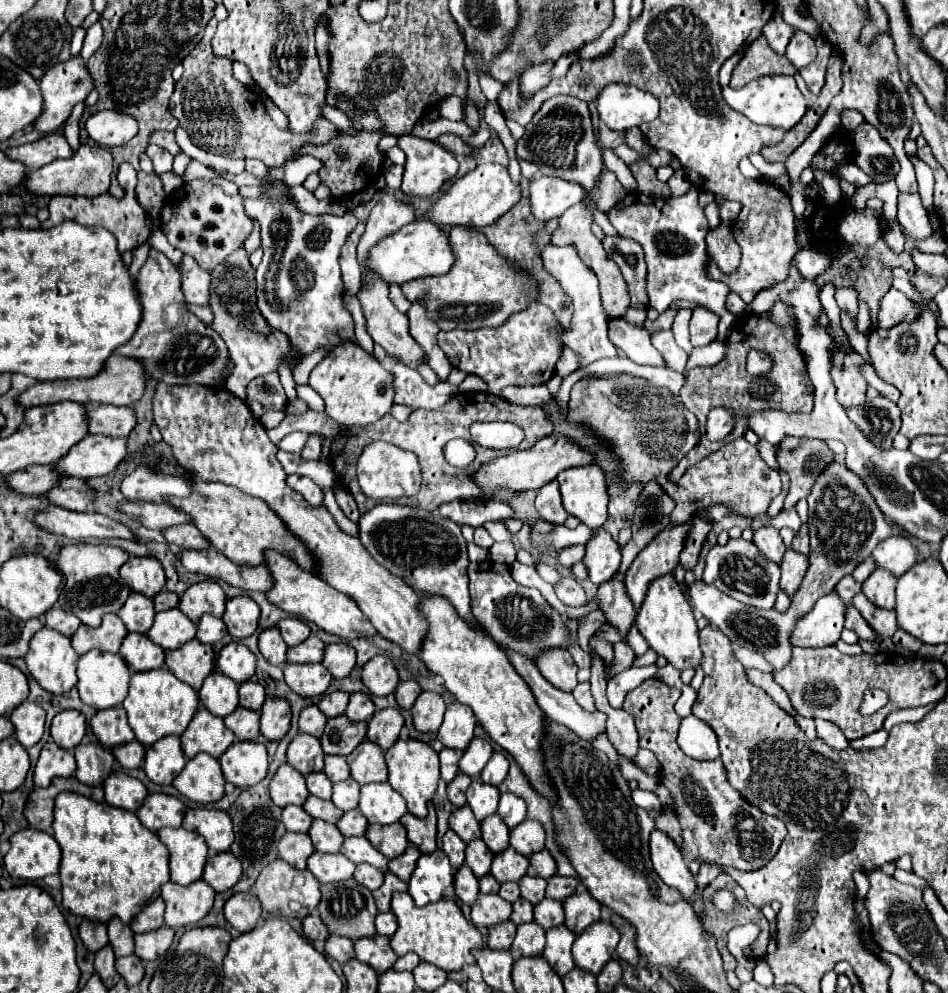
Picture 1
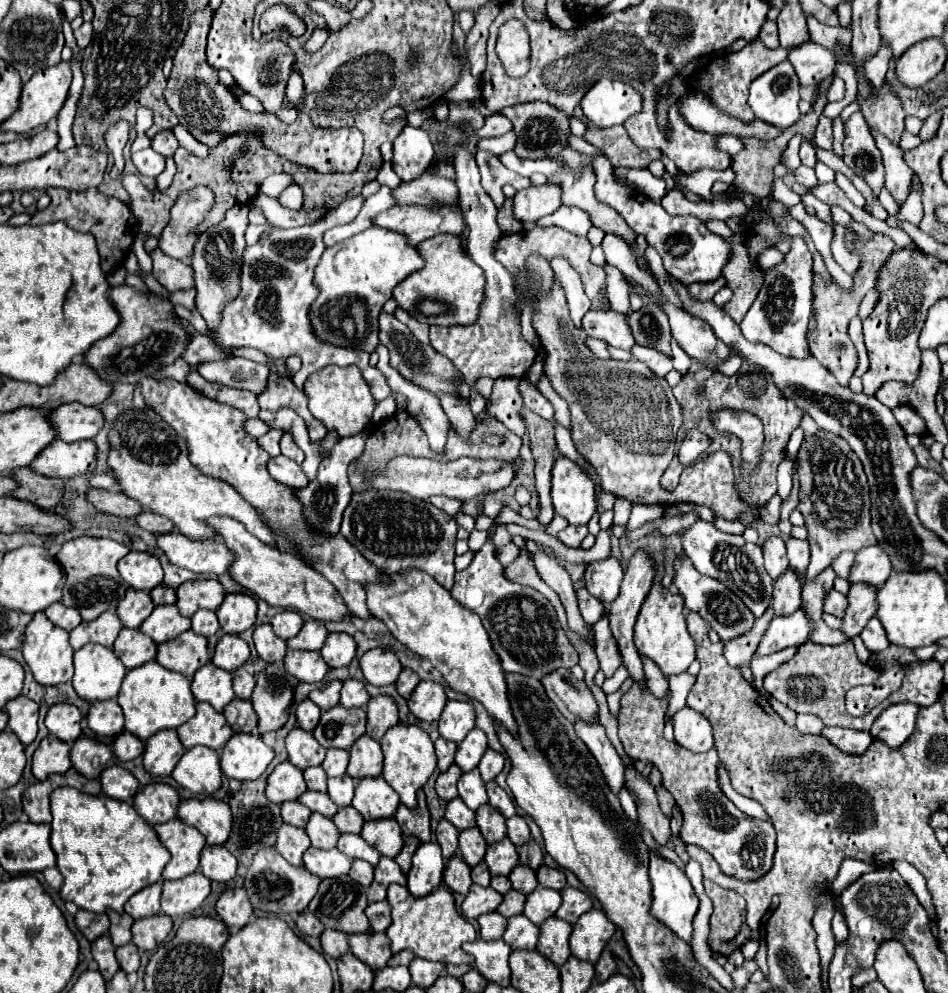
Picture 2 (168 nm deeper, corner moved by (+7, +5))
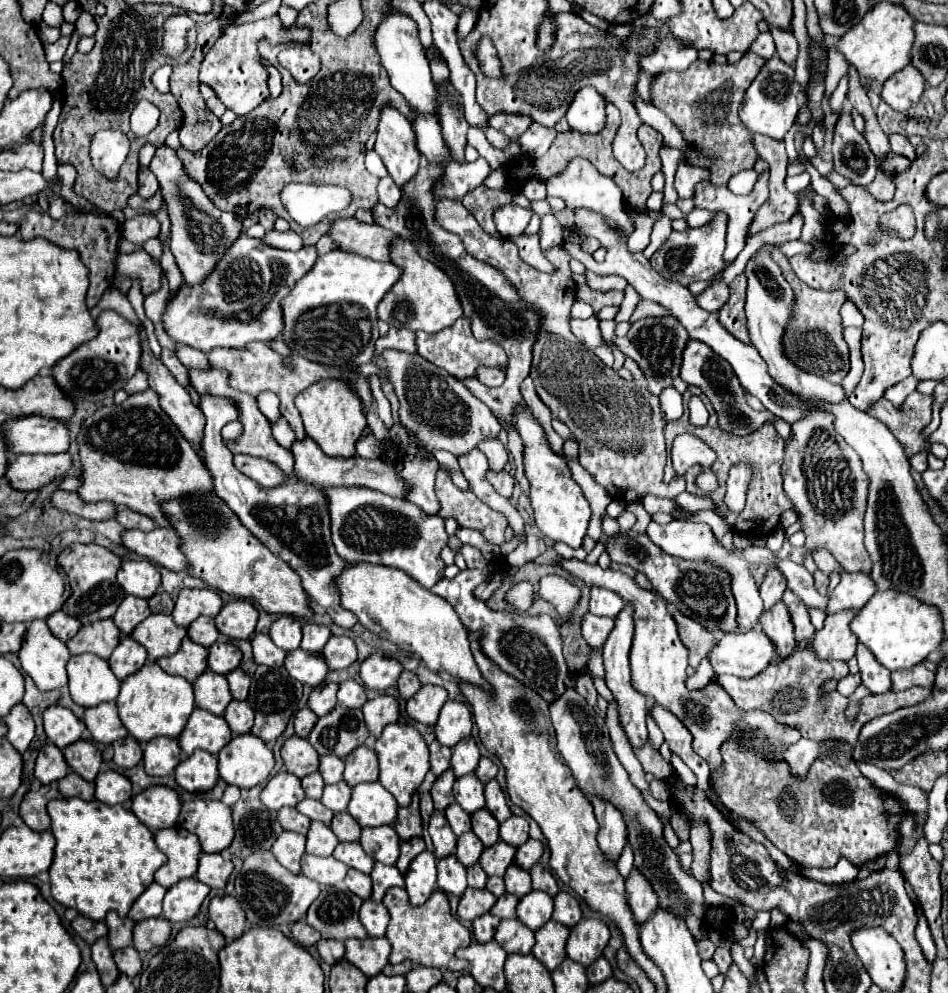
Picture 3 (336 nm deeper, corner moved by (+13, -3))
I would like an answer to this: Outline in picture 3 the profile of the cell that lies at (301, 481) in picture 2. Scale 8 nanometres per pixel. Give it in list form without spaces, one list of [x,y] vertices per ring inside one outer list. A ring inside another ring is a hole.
[[[234,455],[234,465],[246,477],[254,479],[256,483],[260,483],[264,487],[276,487],[276,485],[282,485],[286,481],[282,471],[278,471],[278,467],[274,463],[270,463],[266,459],[260,459],[260,457]]]

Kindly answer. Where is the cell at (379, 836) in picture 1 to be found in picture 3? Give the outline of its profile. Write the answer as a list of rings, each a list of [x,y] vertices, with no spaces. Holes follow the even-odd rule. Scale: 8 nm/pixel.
[[[390,825],[362,829],[360,845],[368,855],[372,855],[376,861],[384,865],[394,865],[400,855],[400,839],[394,827]]]

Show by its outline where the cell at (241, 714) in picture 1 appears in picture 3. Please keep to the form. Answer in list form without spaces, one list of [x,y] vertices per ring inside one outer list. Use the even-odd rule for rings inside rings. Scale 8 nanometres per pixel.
[[[230,701],[224,715],[226,723],[230,725],[234,735],[242,735],[242,733],[250,733],[252,725],[254,725],[254,711],[250,709],[250,705],[246,701]]]

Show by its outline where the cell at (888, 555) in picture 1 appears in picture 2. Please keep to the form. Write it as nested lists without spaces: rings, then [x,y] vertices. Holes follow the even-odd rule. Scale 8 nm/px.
[[[880,545],[864,547],[856,553],[856,561],[850,573],[850,583],[868,583],[882,587],[892,573],[892,563]]]

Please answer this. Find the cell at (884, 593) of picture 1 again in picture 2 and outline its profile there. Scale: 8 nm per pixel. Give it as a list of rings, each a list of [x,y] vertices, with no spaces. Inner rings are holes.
[[[866,583],[852,585],[848,593],[848,609],[844,615],[844,627],[842,631],[852,639],[858,635],[868,619],[876,615],[876,587],[868,587]]]

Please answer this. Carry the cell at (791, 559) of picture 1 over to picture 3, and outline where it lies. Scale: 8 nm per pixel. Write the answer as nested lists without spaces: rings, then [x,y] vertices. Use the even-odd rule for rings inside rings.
[[[776,603],[770,611],[766,611],[760,617],[762,631],[768,635],[768,639],[776,647],[776,655],[780,659],[786,659],[794,651],[794,627],[790,623],[790,613],[786,611],[784,603]]]

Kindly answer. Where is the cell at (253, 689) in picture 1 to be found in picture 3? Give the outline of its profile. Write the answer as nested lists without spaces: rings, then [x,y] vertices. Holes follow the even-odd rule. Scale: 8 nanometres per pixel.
[[[234,669],[230,671],[230,675],[226,675],[228,683],[230,683],[230,693],[234,699],[244,701],[248,697],[248,689],[250,689],[250,677],[242,671],[242,669]]]

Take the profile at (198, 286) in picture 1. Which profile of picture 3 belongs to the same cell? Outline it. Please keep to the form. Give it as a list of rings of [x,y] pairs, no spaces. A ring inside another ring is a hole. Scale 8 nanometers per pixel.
[[[136,249],[134,253],[118,253],[116,259],[116,275],[114,279],[128,277],[128,279],[138,279],[142,285],[142,293],[150,295],[152,291],[160,289],[160,271],[162,267],[152,261],[152,257],[144,249]]]

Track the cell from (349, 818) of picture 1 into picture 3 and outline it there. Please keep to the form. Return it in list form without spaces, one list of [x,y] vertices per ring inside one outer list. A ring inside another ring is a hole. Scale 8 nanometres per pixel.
[[[344,811],[344,813],[334,813],[334,819],[332,819],[332,831],[336,833],[336,837],[340,839],[340,841],[344,841],[344,839],[360,839],[360,831],[362,831],[362,827],[354,821],[354,817],[348,813],[348,811]]]

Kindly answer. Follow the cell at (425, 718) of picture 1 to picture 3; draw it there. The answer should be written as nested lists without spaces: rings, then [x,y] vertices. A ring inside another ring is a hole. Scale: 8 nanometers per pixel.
[[[424,685],[408,703],[406,713],[424,725],[434,725],[442,705],[448,701],[448,693],[438,685]]]

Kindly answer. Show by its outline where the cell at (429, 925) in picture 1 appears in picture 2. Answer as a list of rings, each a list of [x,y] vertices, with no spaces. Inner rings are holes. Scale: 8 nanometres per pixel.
[[[392,883],[388,887],[388,899],[392,905],[392,925],[388,927],[388,937],[392,943],[392,951],[400,953],[404,949],[410,949],[414,955],[428,959],[428,961],[440,961],[440,963],[452,963],[452,961],[472,961],[468,953],[462,951],[462,943],[476,939],[476,931],[472,923],[468,923],[454,907],[454,897],[448,889],[438,887],[426,897],[412,897],[406,887]]]

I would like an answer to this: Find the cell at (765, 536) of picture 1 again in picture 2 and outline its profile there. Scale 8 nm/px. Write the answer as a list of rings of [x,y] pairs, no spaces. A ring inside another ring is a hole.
[[[768,537],[766,543],[762,545],[764,553],[764,567],[772,579],[778,579],[788,569],[788,559],[786,559],[786,545],[780,537]]]

